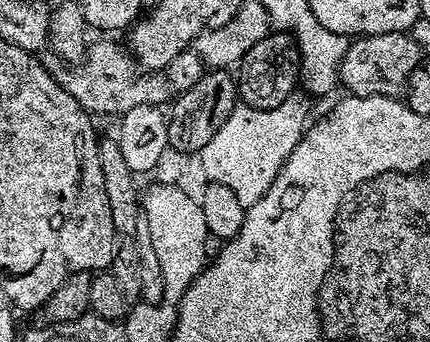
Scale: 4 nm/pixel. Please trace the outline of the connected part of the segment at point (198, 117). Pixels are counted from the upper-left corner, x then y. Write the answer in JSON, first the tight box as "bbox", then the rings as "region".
{"bbox":[167,68,238,152],"region":[[[227,68],[207,70],[192,89],[181,92],[173,100],[174,105],[171,111],[168,111],[167,120],[170,147],[184,152],[201,152],[215,137],[220,126],[228,121],[238,102],[235,76]]]}

